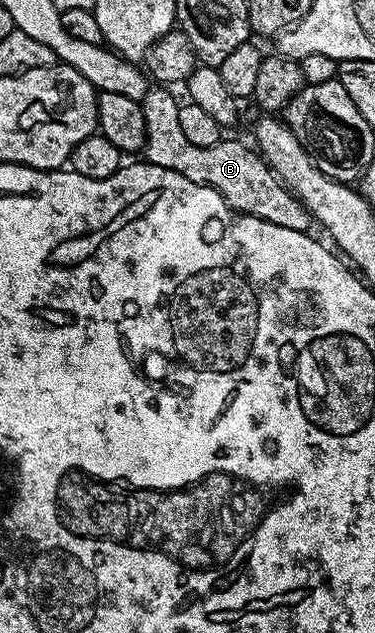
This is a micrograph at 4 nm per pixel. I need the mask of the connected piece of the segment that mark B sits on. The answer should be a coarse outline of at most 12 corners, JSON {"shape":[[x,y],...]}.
{"shape":[[173,90],[140,100],[145,162],[232,211],[309,232],[310,211],[253,146],[192,145]]}

